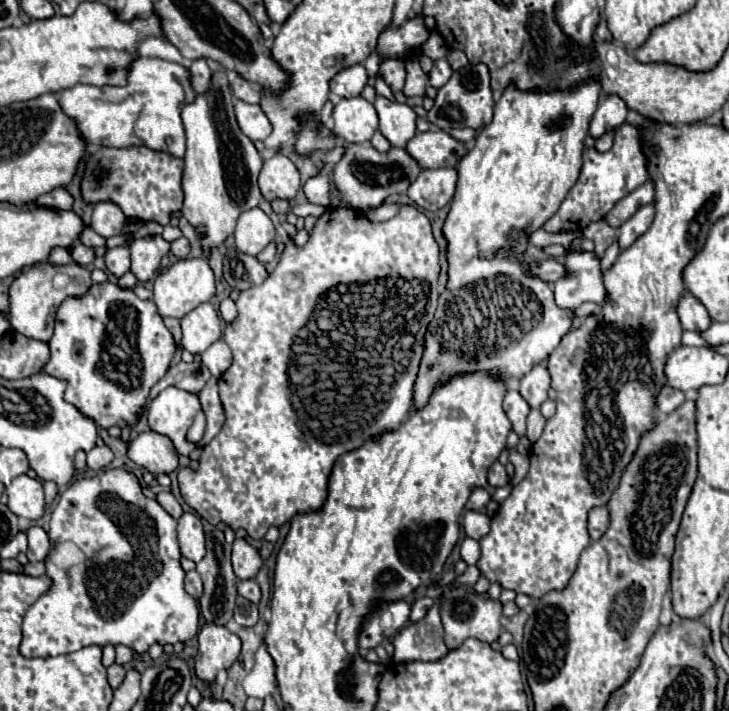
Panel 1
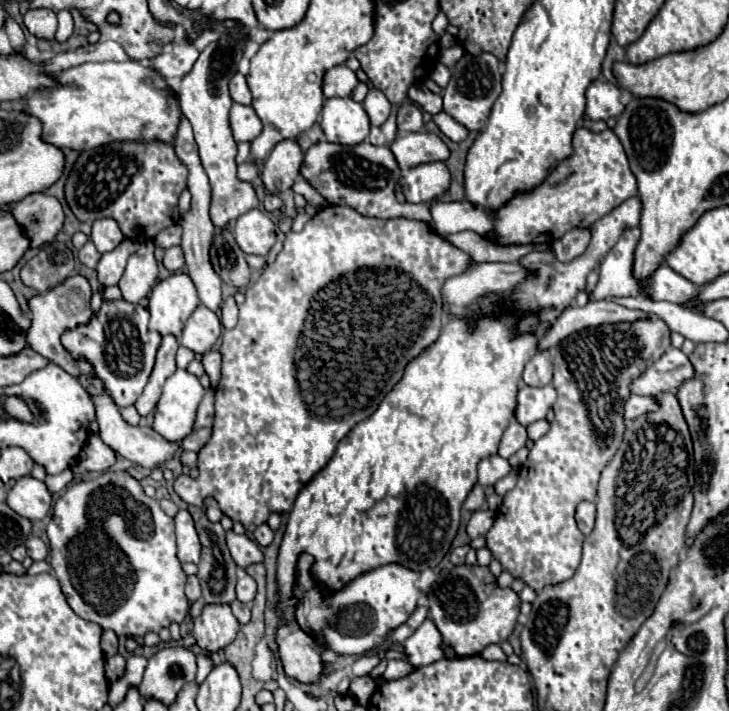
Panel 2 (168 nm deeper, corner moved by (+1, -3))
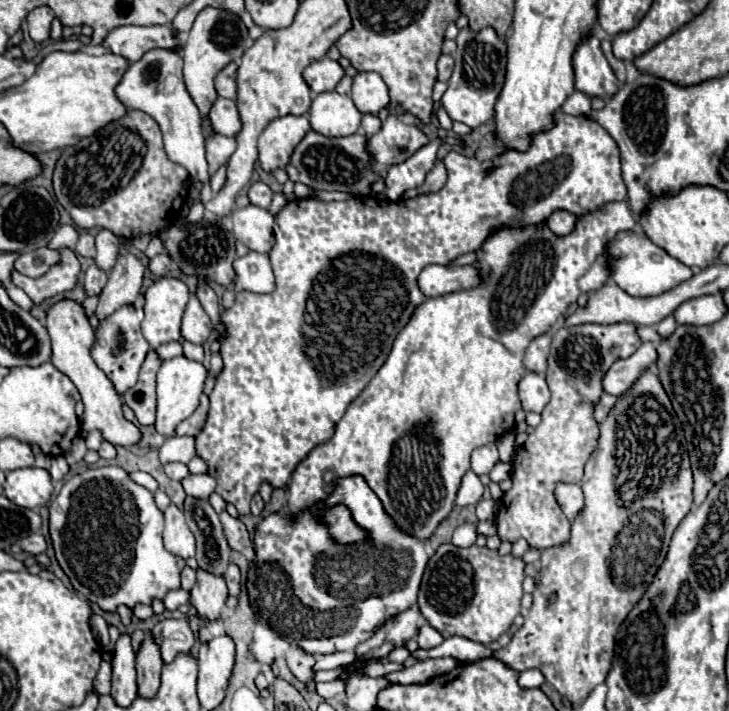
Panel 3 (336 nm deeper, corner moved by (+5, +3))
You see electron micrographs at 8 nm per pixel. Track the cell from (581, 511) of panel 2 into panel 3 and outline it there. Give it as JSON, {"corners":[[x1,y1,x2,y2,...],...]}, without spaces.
{"corners":[[558,484,556,486,556,500,562,512,572,520,584,508,584,494,578,484]]}

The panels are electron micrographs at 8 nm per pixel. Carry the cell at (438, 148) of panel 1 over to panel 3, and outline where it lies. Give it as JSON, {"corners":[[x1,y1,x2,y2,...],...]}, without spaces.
{"corners":[[388,116,380,132,368,138,368,150,376,164,398,164,428,144,428,136,398,116]]}

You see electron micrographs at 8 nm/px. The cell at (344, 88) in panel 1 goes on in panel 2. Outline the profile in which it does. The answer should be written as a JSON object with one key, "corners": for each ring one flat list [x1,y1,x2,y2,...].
{"corners":[[344,64,330,68,324,74,324,84,322,84,322,92,324,98,332,98,332,96,340,96,340,98,348,98,352,94,352,90,356,88,358,78,356,74,346,68]]}

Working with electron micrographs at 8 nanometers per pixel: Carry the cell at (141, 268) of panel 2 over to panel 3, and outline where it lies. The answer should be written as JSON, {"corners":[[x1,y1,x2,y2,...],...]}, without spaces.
{"corners":[[124,254,118,258,116,266,108,274,108,284,100,292,100,302,96,308,100,320,110,316,116,308,136,300,144,282,144,270,144,264,134,254]]}

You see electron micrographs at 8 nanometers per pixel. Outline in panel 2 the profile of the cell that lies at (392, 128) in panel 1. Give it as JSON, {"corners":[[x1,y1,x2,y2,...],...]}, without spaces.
{"corners":[[370,88,368,90,362,106,364,106,372,126,382,126,386,122,386,118,390,116,390,110,392,110,392,104,384,96,384,92,378,90,378,88]]}

